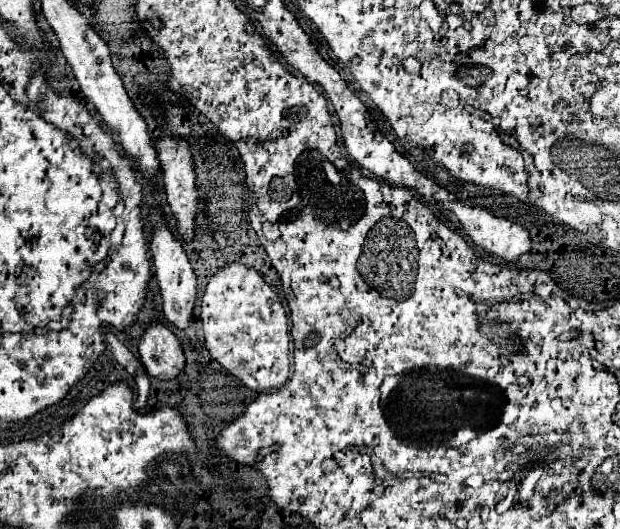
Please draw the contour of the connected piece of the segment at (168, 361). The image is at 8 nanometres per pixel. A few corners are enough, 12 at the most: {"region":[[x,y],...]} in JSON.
{"region":[[150,324],[138,348],[152,378],[184,372],[182,346],[166,324]]}

